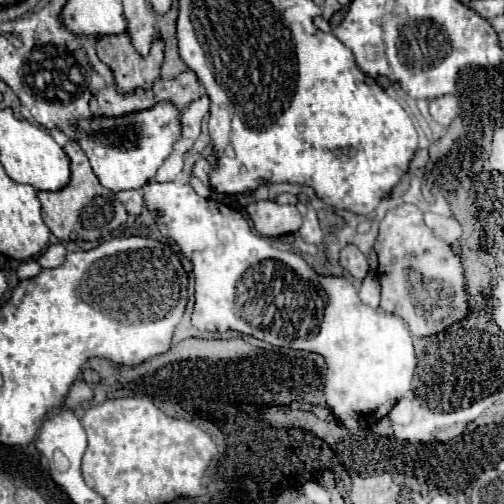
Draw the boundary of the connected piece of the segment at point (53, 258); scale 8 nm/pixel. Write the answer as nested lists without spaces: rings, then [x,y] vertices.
[[[60,243],[50,245],[50,247],[42,253],[42,257],[38,257],[38,263],[40,263],[42,267],[58,267],[58,265],[64,263],[66,253],[68,253],[66,249],[60,249]]]

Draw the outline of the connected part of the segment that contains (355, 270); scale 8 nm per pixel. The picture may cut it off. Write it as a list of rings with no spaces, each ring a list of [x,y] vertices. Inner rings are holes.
[[[346,245],[342,249],[340,265],[344,267],[344,271],[348,275],[352,275],[358,281],[362,281],[366,277],[366,273],[368,273],[368,261],[366,261],[366,257],[354,245]]]

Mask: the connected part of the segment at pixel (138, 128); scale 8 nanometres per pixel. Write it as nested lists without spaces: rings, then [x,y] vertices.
[[[158,103],[152,109],[138,111],[132,115],[116,117],[114,127],[106,129],[100,123],[102,119],[84,119],[78,121],[80,147],[88,153],[90,165],[100,179],[100,183],[118,193],[124,189],[140,189],[156,175],[156,169],[172,153],[172,145],[180,133],[180,111],[170,103]]]

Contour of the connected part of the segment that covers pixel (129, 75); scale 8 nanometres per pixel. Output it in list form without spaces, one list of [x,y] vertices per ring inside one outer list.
[[[120,33],[120,35],[108,35],[108,37],[100,37],[96,41],[96,53],[102,59],[102,63],[106,63],[112,73],[114,73],[114,81],[116,81],[116,91],[126,95],[132,93],[136,89],[150,89],[158,79],[160,79],[160,65],[164,59],[164,43],[162,41],[154,41],[150,55],[142,57],[134,45],[130,43],[128,33]]]

